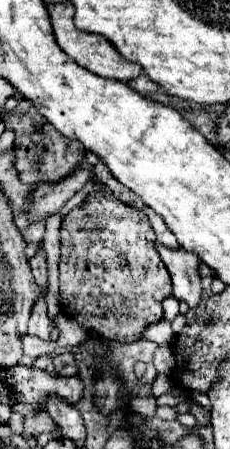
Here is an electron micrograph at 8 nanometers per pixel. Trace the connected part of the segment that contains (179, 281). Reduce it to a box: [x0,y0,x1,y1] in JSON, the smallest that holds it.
[156,241,202,307]

